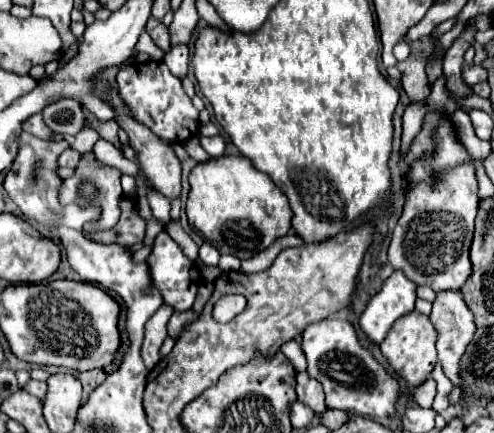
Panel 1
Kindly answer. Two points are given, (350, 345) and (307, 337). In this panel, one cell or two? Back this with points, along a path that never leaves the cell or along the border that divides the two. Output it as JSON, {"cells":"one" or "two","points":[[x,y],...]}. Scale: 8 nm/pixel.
{"cells":"one","points":[[351,342],[318,331]]}

